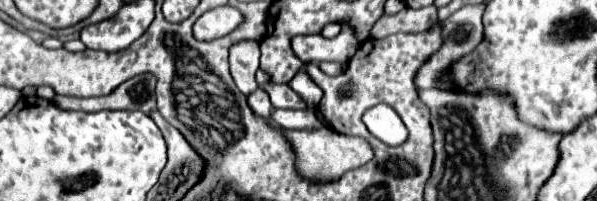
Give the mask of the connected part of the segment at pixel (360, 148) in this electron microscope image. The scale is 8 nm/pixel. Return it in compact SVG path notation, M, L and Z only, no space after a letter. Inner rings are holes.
M328 126L318 128L318 130L286 130L286 128L280 128L280 132L296 154L296 162L294 162L296 172L300 172L300 176L304 176L306 180L314 180L314 182L338 180L344 172L358 168L372 158L372 148L368 146L368 142L354 138L354 136L336 134Z

